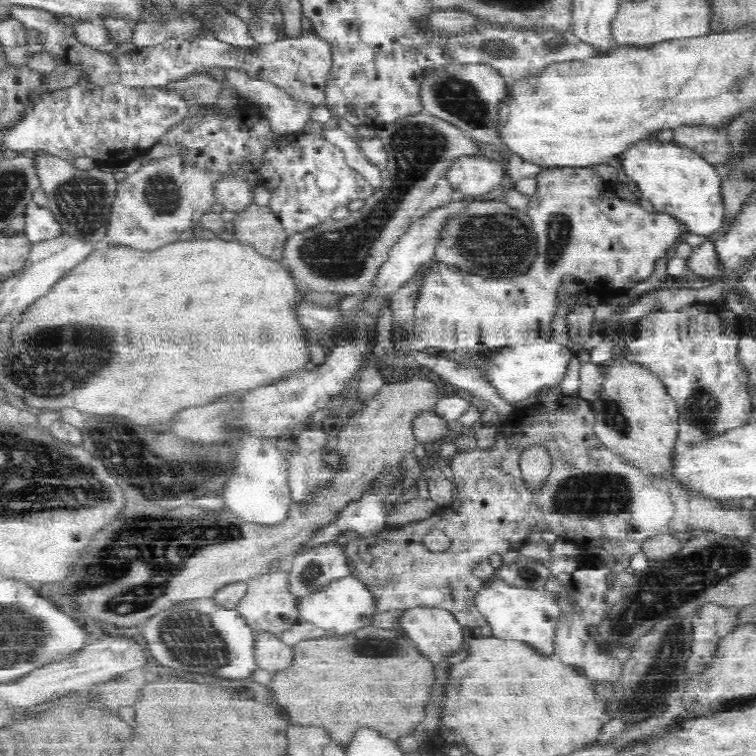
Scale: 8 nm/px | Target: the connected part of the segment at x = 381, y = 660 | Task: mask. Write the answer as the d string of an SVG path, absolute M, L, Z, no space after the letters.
M370 624L364 628L355 630L354 634L328 634L328 636L322 634L320 638L302 640L300 644L296 644L296 646L293 645L294 664L292 664L290 668L286 668L284 672L276 672L276 676L274 676L272 684L270 684L270 688L274 690L278 702L288 710L290 718L292 718L294 722L298 722L298 724L316 724L316 726L324 726L324 728L332 734L332 738L334 738L336 742L342 742L342 744L344 744L344 742L348 744L350 740L352 740L352 736L356 734L356 730L358 730L358 728L364 728L364 726L376 728L378 732L386 734L390 740L398 740L398 738L408 736L408 734L424 720L424 716L426 716L426 702L428 702L430 696L432 696L434 680L436 680L436 676L434 676L434 664L432 664L430 658L426 658L426 656L414 658L414 656L410 656L410 654L390 654L390 642L386 642L386 629L390 628L380 628L379 626Z

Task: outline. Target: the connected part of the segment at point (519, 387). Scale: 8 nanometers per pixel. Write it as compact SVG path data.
M552 340L500 349L487 360L487 362L491 362L487 366L490 381L494 383L494 387L498 389L498 393L502 397L517 407L516 402L538 394L543 388L551 387L553 384L560 385L568 370L568 364L576 356L576 353L577 351L570 349L568 345L563 346Z

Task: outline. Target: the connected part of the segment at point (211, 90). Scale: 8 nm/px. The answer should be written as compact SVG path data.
M206 72L193 74L160 86L162 91L176 93L187 105L209 104L218 98L220 83L214 81Z

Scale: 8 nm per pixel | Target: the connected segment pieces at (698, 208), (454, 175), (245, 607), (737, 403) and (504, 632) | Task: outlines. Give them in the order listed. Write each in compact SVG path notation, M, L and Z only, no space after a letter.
M638 141L621 154L621 168L638 186L641 196L652 202L658 213L668 214L686 231L711 235L725 228L722 195L723 171L701 154L676 144Z
M480 154L457 158L450 167L448 177L458 196L472 198L500 186L506 174L505 163Z
M286 570L272 571L247 579L247 589L244 596L238 600L236 610L246 619L248 626L255 632L277 635L295 621L300 620L297 612L297 603L292 599L290 591L286 588Z
M696 302L678 310L653 312L635 323L632 344L626 345L621 358L639 364L657 376L679 411L679 446L683 449L700 446L721 437L729 430L752 423L754 406L750 396L747 368L739 358L740 319L720 302Z
M494 578L489 585L478 591L475 606L487 618L494 632L493 636L505 640L524 640L544 654L553 654L554 621L558 606L551 592L521 589Z

